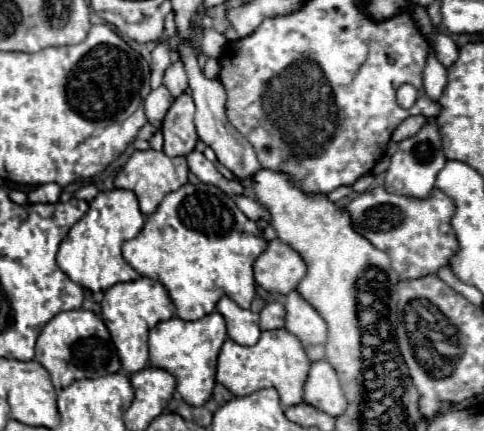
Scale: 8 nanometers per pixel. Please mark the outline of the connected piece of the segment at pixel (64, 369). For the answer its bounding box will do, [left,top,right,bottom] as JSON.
[35,309,121,389]

